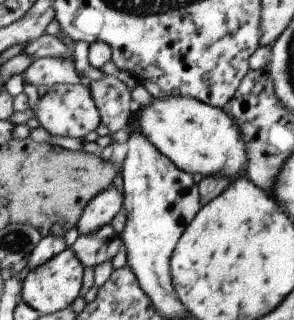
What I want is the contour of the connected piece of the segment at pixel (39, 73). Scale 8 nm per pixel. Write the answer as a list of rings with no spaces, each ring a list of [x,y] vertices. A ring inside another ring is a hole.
[[[37,58],[34,59],[21,73],[22,83],[29,83],[33,87],[39,85],[79,84],[80,78],[76,75],[73,62],[64,58]]]

